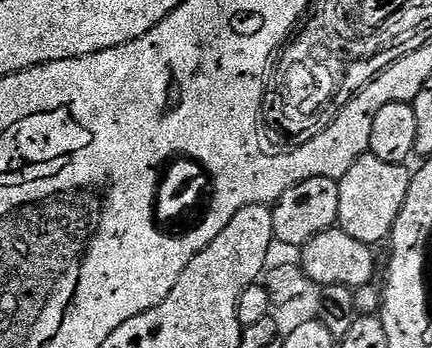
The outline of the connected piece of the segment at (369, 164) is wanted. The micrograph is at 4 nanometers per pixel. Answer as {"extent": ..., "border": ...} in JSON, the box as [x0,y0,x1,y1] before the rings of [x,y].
{"extent":[337,155,411,247],"border":[[[369,155],[359,157],[356,163],[338,182],[340,191],[340,211],[337,228],[344,230],[352,239],[360,239],[360,243],[371,247],[385,242],[396,223],[396,215],[404,207],[404,199],[408,199],[411,170],[405,164],[384,163],[384,159],[376,159]]]}

